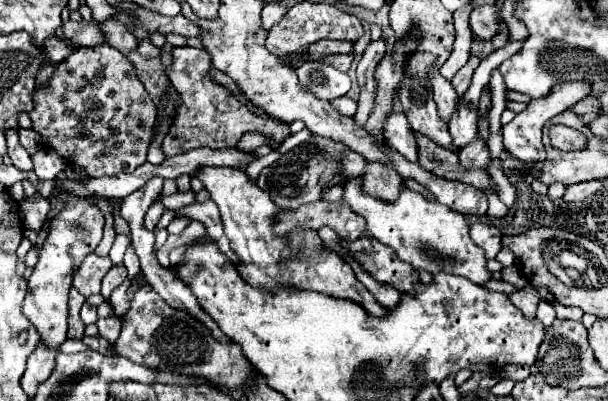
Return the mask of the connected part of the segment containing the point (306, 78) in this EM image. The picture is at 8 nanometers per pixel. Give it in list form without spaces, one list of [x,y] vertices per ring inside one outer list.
[[[308,61],[296,69],[296,75],[302,87],[316,91],[314,95],[326,101],[342,97],[350,89],[350,77],[338,69],[332,69],[324,61]]]

